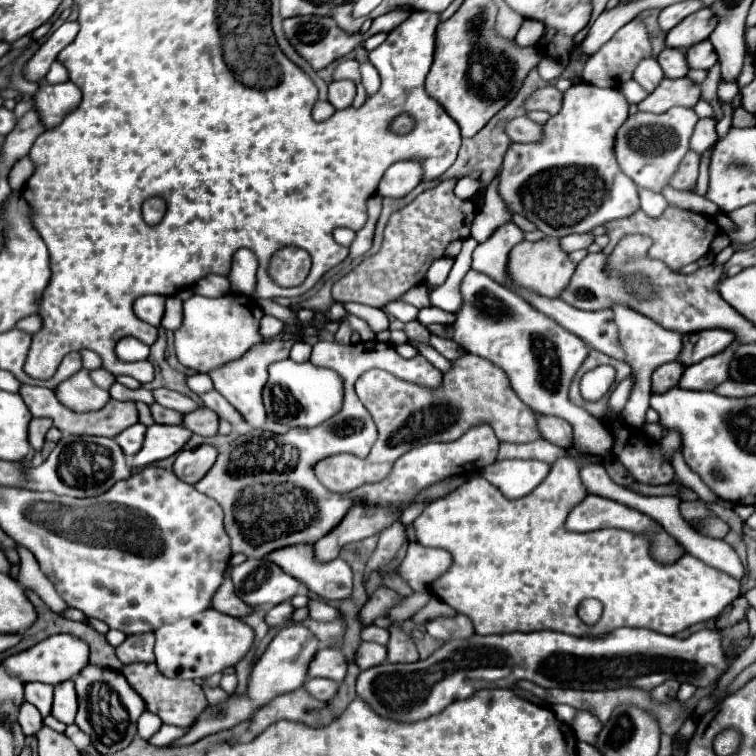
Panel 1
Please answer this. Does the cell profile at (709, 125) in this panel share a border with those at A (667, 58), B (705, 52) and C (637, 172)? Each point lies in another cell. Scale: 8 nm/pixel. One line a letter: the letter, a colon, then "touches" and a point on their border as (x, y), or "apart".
A: apart
B: apart
C: touches (692, 133)

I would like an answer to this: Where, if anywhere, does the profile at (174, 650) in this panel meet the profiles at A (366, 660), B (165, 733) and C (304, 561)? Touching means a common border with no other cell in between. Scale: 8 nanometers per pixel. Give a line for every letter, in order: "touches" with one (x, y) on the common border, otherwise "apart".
A: apart
B: apart
C: apart

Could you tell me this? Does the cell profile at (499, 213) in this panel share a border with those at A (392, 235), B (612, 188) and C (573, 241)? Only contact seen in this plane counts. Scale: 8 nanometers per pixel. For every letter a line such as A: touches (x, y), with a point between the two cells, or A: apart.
A: touches (472, 221)
B: touches (501, 198)
C: apart

